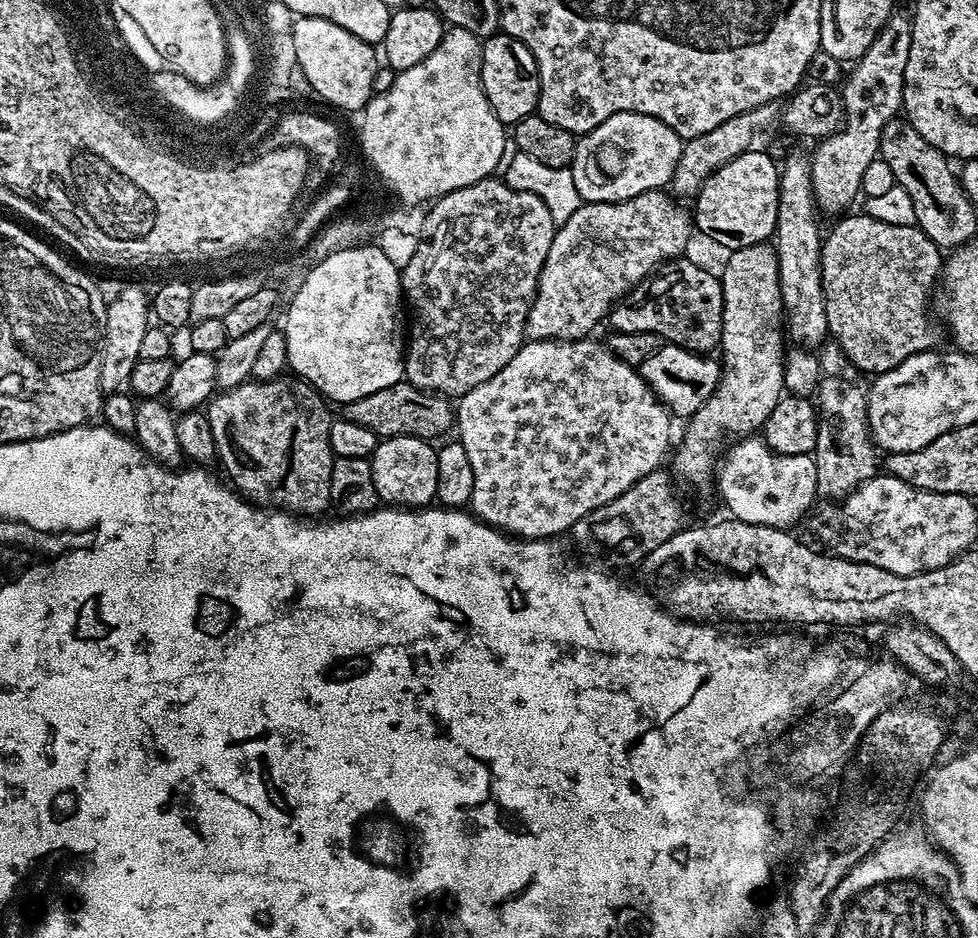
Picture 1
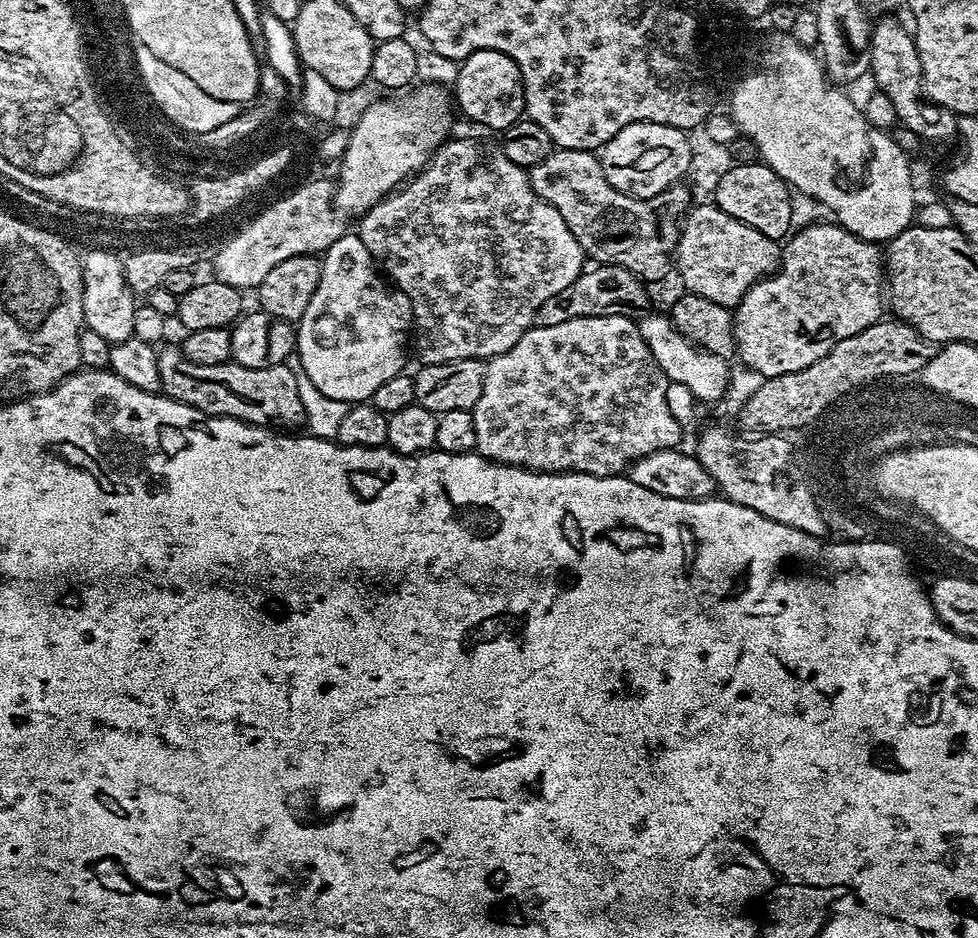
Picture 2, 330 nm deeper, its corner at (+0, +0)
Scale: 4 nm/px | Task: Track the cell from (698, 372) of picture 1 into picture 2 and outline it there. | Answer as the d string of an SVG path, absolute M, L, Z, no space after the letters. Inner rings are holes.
M835 222L826 223L793 231L783 245L776 271L758 281L734 309L735 355L740 356L741 365L764 378L790 374L818 362L842 338L881 319L881 245L862 240Z

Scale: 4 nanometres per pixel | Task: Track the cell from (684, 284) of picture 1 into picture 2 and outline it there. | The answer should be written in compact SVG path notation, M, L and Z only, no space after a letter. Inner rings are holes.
M601 264L589 267L580 273L570 286L564 287L560 293L546 298L532 319L535 327L558 326L558 322L570 322L570 318L586 318L587 316L623 316L625 314L643 313L648 304L648 292L645 281L630 270L619 268L616 264Z

